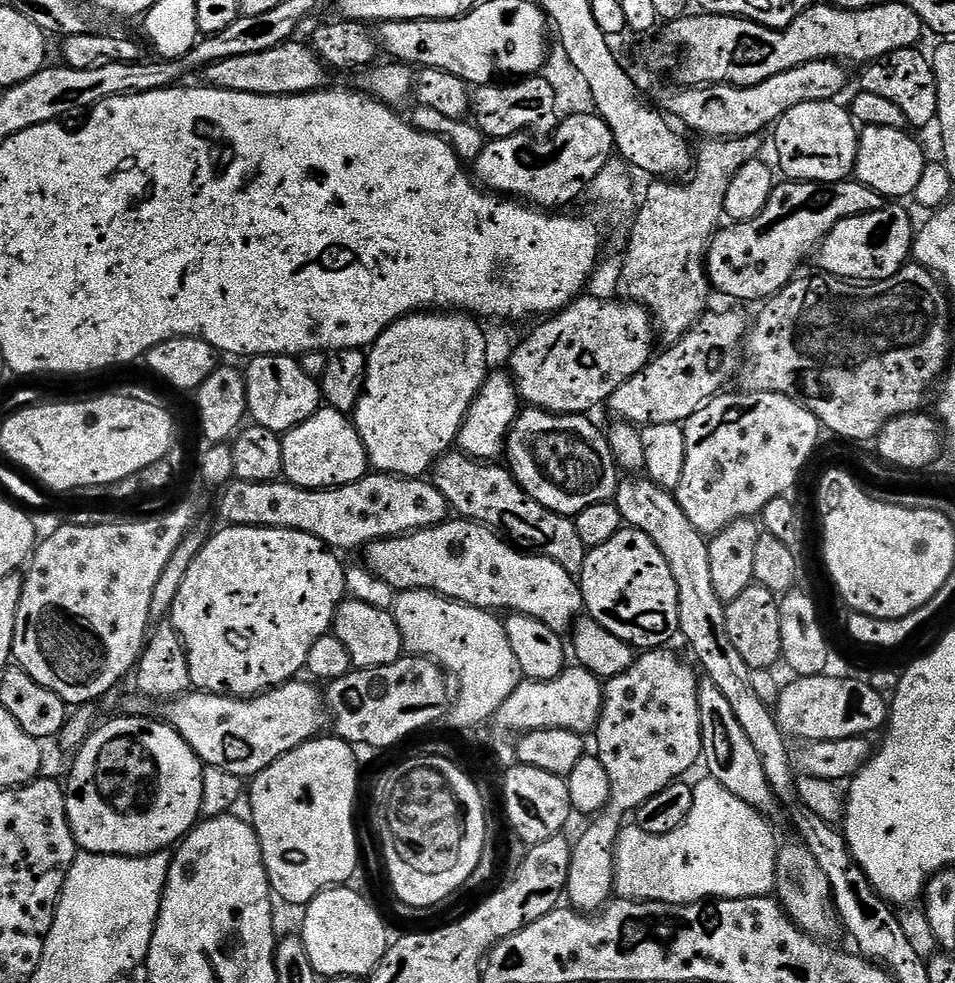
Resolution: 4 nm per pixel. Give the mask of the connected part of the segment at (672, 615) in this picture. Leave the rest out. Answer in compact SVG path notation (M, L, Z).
M625 526L610 542L587 549L578 579L587 615L633 649L663 649L677 638L678 586L662 550L642 530Z

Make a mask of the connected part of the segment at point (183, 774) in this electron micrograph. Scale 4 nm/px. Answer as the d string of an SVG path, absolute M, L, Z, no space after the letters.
M123 714L117 715L117 717L117 720L112 720L109 724L101 723L88 735L83 746L75 753L76 761L72 764L72 773L68 776L68 784L66 780L66 814L76 843L85 852L103 856L152 856L155 852L162 852L179 845L180 841L196 827L201 819L204 806L202 778L206 765L203 760L196 757L196 751L175 732L172 725L163 719L152 720L153 718L148 716L125 716Z

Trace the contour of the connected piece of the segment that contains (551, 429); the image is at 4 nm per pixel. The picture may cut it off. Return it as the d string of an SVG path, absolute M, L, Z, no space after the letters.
M531 406L525 407L520 415L516 417L514 426L508 432L508 442L506 445L506 464L510 469L513 478L520 484L520 489L526 493L530 498L534 498L534 502L538 502L542 506L546 506L546 510L557 512L563 516L575 517L582 510L586 510L586 506L594 506L603 500L611 501L615 497L616 489L618 487L618 469L614 458L610 454L610 446L608 445L608 437L603 431L600 432L594 425L588 421L589 417L584 414L557 414L554 412L547 412L541 408L534 408Z

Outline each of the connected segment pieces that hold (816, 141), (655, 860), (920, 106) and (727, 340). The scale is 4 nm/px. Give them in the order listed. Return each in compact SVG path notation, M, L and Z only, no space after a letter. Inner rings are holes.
M836 100L826 102L806 102L802 106L794 106L781 120L776 121L776 156L780 159L780 168L787 179L792 182L810 184L837 184L840 180L849 179L856 167L856 141L858 128L849 109Z
M711 778L692 784L694 806L686 822L670 834L651 836L646 830L624 826L616 843L617 897L626 900L653 900L659 904L699 904L701 900L733 900L751 896L772 896L776 891L776 854L778 839L768 825L769 817L738 794L730 794L722 782Z
M903 48L886 54L881 60L874 60L863 69L859 87L870 94L878 94L889 102L894 102L898 110L907 118L914 129L930 125L936 118L938 94L936 93L936 76L927 55L923 56L916 48Z
M709 311L696 321L694 327L684 336L675 341L673 348L664 353L653 355L652 359L641 372L634 374L608 399L607 407L612 408L613 417L626 420L629 424L647 426L649 424L679 424L690 419L705 402L712 399L725 387L728 379L735 377L738 372L738 353L746 336L746 320L736 312Z

